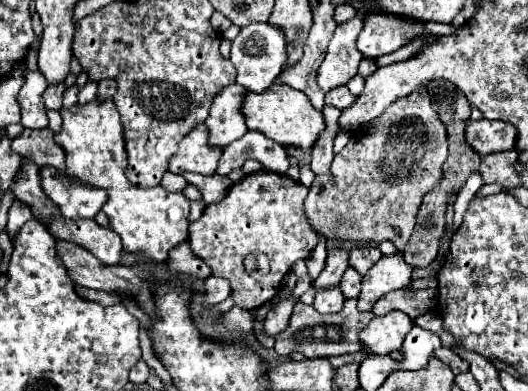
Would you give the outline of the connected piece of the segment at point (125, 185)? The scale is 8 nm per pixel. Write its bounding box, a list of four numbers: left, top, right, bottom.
[55,99,189,261]

